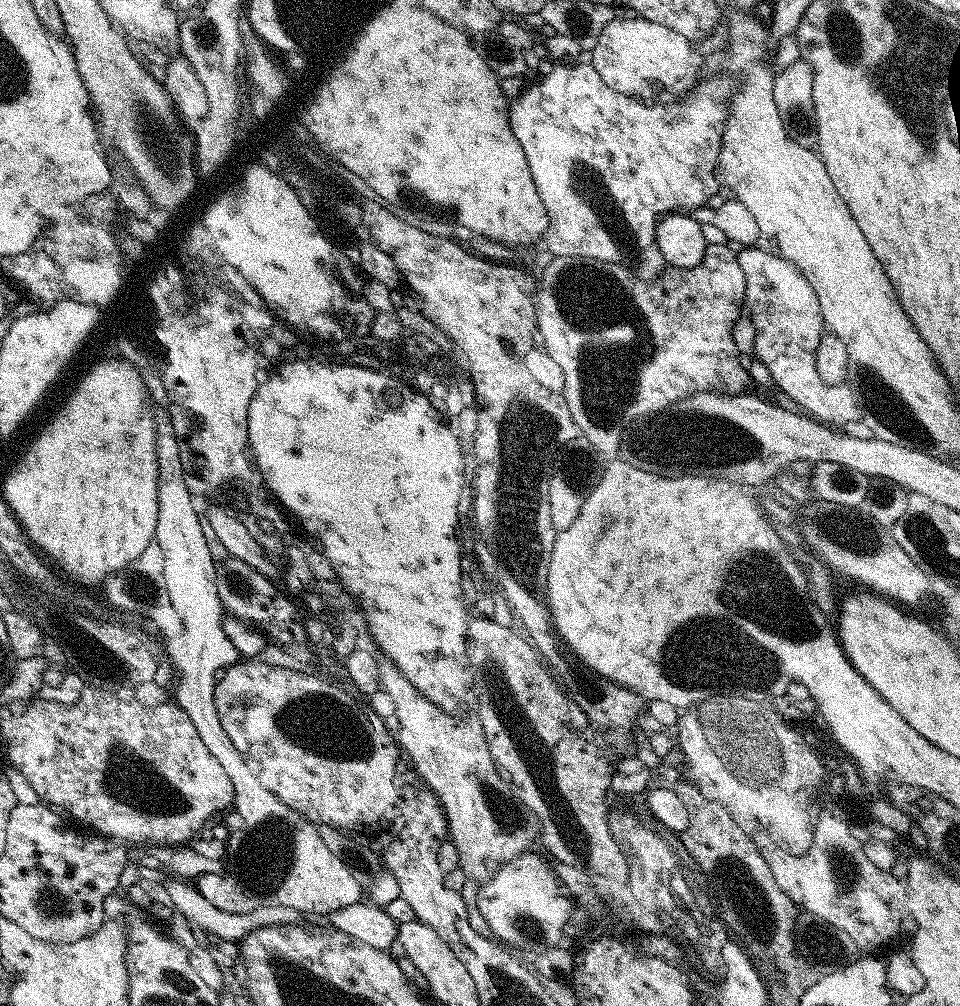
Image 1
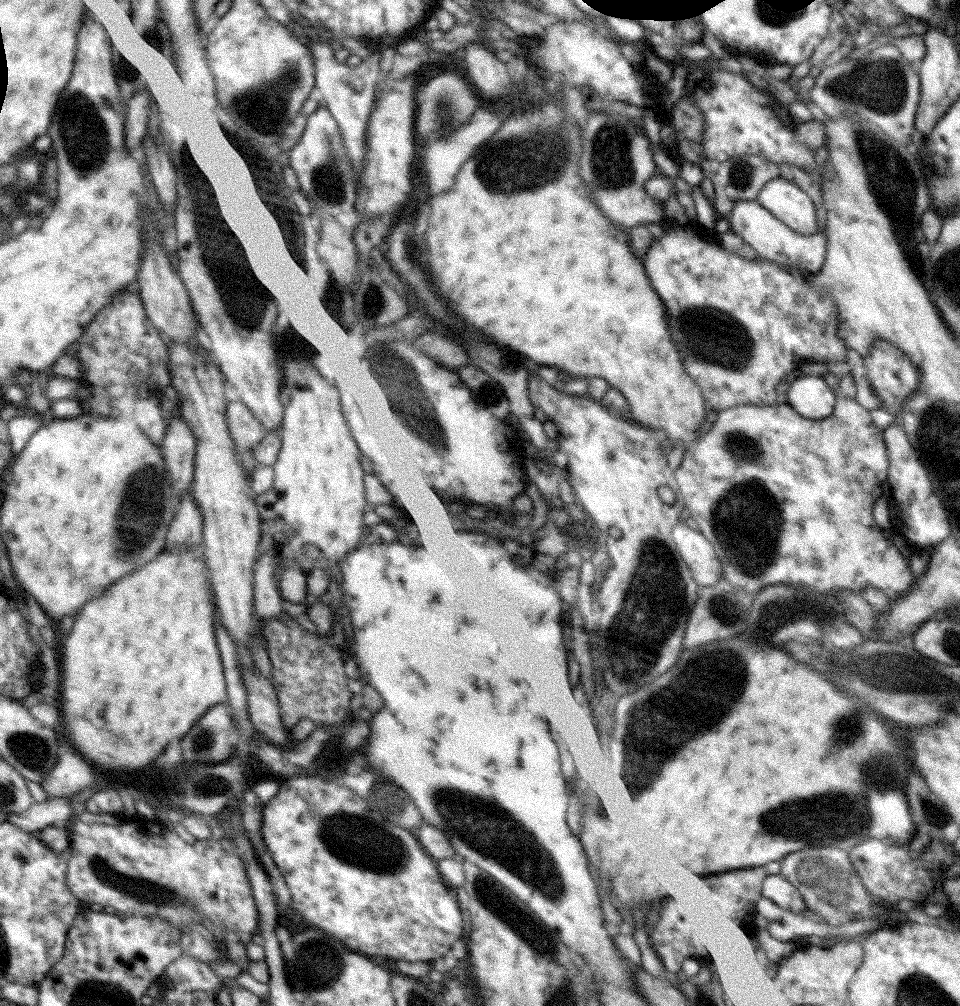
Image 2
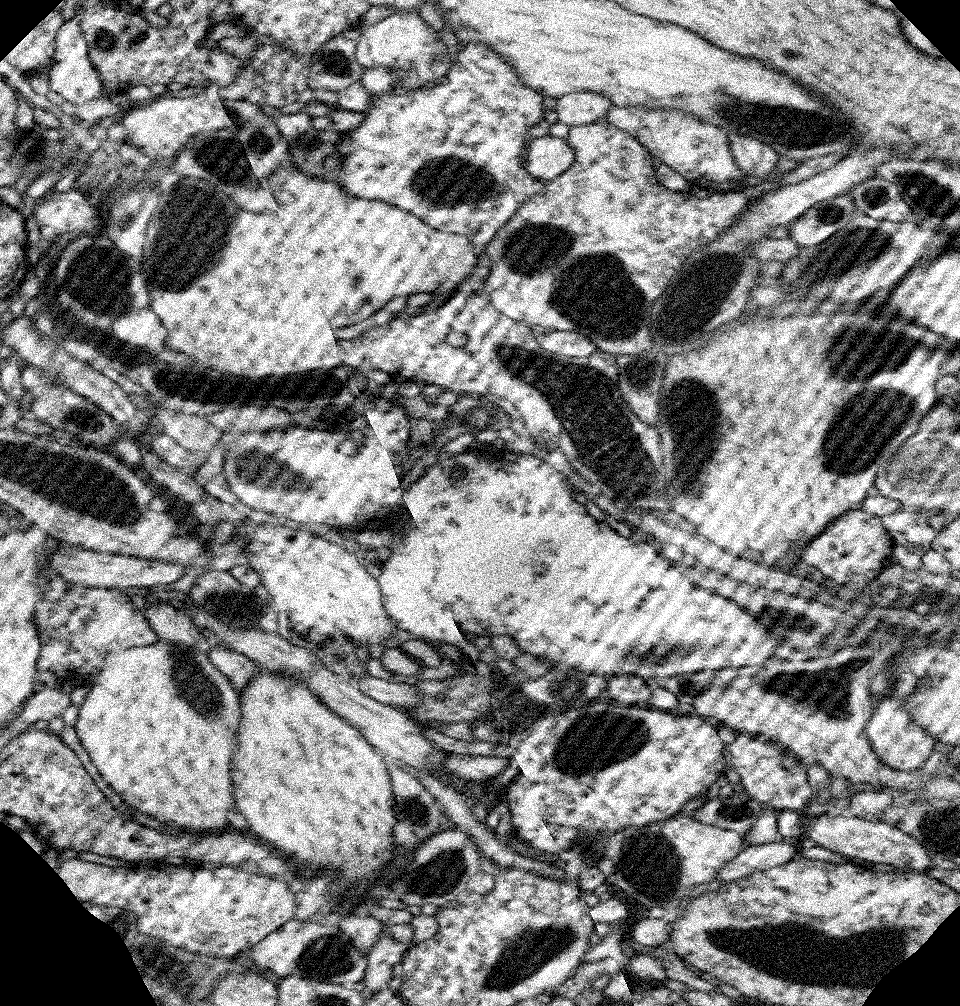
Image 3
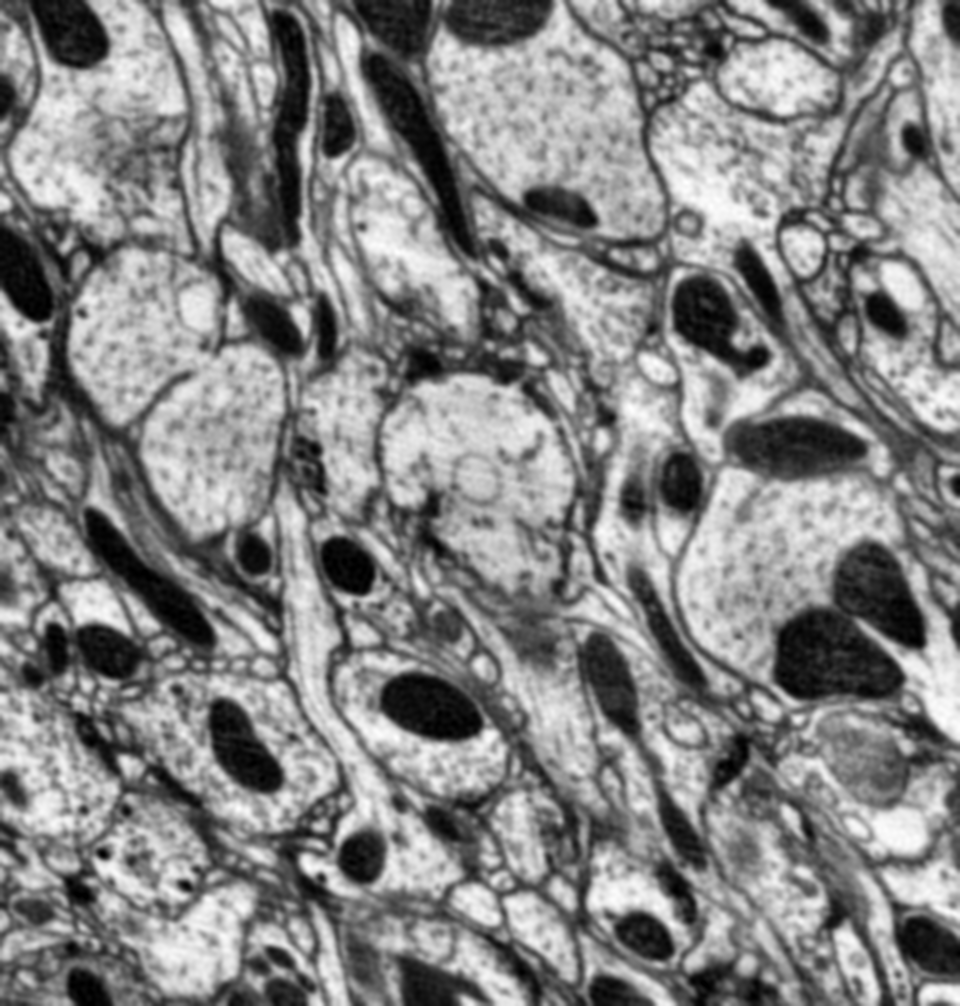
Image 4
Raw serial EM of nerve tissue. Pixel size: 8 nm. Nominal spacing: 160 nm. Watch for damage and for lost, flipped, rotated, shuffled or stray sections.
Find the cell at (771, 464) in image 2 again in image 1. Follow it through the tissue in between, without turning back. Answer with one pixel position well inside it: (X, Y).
(627, 347)

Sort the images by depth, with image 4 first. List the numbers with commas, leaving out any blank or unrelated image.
4, 1, 3, 2

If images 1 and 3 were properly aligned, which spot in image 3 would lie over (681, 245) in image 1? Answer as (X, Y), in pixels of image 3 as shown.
(559, 156)

